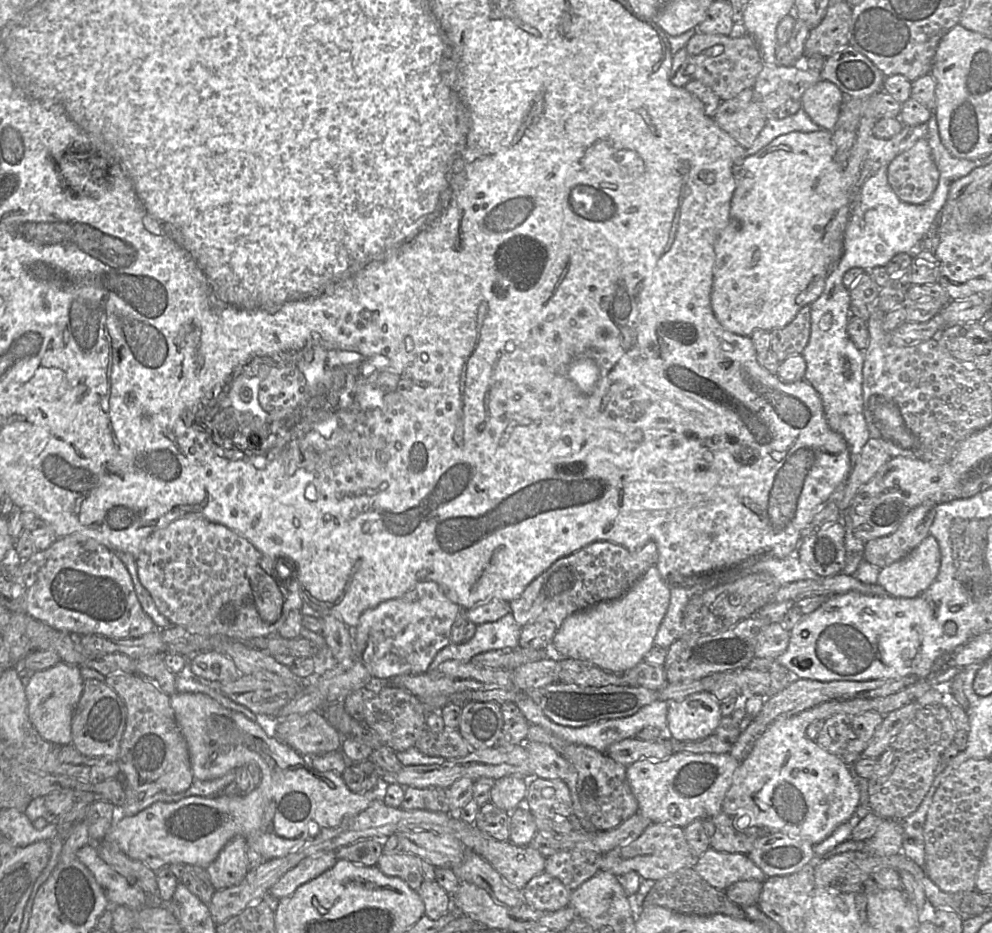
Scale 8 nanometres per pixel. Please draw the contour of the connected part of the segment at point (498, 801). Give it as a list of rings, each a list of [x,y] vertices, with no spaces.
[[[508,775],[495,780],[491,789],[491,801],[499,808],[512,812],[524,804],[528,780],[519,775]]]

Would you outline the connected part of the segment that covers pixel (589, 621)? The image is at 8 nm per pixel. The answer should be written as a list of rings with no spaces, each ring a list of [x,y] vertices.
[[[656,565],[650,567],[623,596],[599,602],[567,617],[553,639],[551,653],[581,660],[606,671],[622,673],[644,660],[670,604],[671,590]]]

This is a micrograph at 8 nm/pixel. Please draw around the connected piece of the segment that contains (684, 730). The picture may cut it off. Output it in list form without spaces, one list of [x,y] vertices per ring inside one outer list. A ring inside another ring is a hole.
[[[698,692],[668,702],[667,733],[676,740],[705,739],[714,732],[723,718],[721,702],[711,692]]]

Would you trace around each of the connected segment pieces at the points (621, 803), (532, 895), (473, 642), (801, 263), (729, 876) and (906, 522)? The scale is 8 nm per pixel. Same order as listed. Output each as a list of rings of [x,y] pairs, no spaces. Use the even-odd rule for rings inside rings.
[[[530,724],[527,740],[548,744],[573,764],[578,773],[579,801],[595,831],[613,829],[638,813],[638,801],[626,776],[627,766],[592,747],[566,742],[538,725]]]
[[[547,872],[534,876],[522,891],[525,902],[537,910],[557,911],[570,903],[571,891]]]
[[[512,612],[497,621],[480,624],[469,641],[459,644],[450,643],[442,648],[428,670],[437,668],[447,660],[470,662],[474,656],[487,651],[520,647],[521,629]]]
[[[821,128],[815,132],[790,132],[777,137],[754,155],[746,157],[741,165],[738,165],[729,222],[714,244],[715,261],[710,299],[712,311],[718,322],[726,330],[741,336],[750,336],[756,330],[772,331],[791,322],[802,307],[810,305],[822,293],[828,274],[842,256],[844,232],[850,215],[851,192],[842,167],[835,161],[835,145],[831,131]]]
[[[711,847],[692,866],[708,884],[722,891],[738,881],[763,883],[767,878],[746,854],[718,852]]]
[[[925,502],[913,508],[893,533],[865,543],[865,560],[882,569],[907,556],[929,535],[936,505]]]

